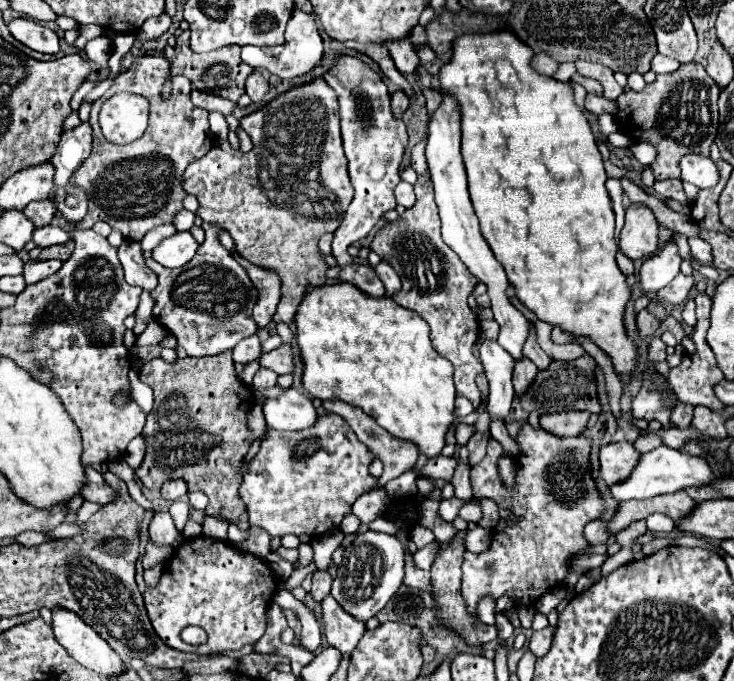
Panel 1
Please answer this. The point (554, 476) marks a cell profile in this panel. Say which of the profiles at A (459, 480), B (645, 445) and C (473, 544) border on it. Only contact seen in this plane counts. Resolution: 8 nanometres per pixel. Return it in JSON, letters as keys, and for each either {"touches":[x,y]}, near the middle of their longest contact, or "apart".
{"A":{"touches":[471,484]},"B":"apart","C":{"touches":[486,550]}}

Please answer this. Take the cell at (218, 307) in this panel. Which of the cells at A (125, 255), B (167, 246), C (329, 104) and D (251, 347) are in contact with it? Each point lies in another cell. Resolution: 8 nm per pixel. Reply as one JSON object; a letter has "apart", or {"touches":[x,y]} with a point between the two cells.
{"A":{"touches":[153,272]},"B":{"touches":[175,267]},"C":{"touches":[212,224]},"D":{"touches":[242,340]}}

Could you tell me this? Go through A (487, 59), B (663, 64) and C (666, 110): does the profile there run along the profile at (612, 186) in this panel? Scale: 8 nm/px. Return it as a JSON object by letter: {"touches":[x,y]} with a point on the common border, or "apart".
{"A":{"touches":[613,211]},"B":"apart","C":"apart"}

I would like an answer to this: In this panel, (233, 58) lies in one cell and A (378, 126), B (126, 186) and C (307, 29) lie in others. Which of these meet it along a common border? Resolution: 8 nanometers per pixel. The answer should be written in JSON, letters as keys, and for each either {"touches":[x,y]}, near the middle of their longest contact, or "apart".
{"A":"apart","B":{"touches":[180,75]},"C":{"touches":[244,61]}}

